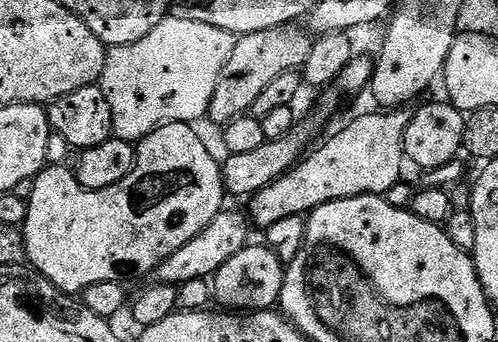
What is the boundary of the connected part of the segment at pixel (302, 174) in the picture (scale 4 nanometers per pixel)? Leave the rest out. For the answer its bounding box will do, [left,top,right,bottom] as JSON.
[250,107,412,230]

